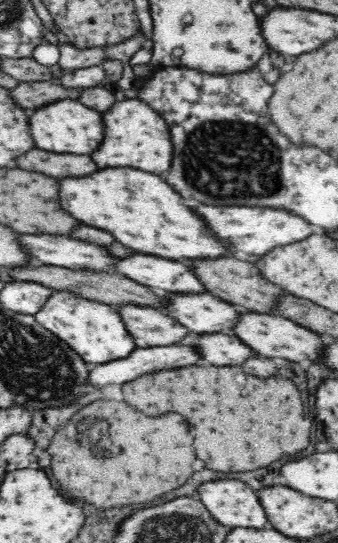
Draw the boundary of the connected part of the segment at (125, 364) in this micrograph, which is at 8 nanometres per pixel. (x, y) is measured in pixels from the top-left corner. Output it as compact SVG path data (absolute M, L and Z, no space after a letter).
M191 344L136 347L125 358L96 365L91 373L93 378L89 376L89 380L97 382L97 386L103 386L107 382L123 384L123 382L127 382L139 374L145 374L149 370L197 364L197 362L201 362L201 358L203 358L203 354Z

